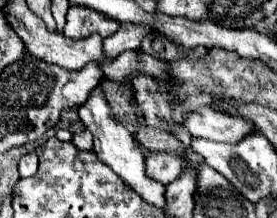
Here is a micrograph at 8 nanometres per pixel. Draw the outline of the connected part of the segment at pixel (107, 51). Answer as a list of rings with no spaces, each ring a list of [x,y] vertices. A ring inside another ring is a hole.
[[[122,23],[120,29],[116,33],[112,33],[110,37],[104,39],[104,55],[106,59],[120,55],[124,51],[135,50],[140,48],[141,41],[146,33],[150,33],[148,29],[142,29],[140,25],[128,25],[128,23]]]

